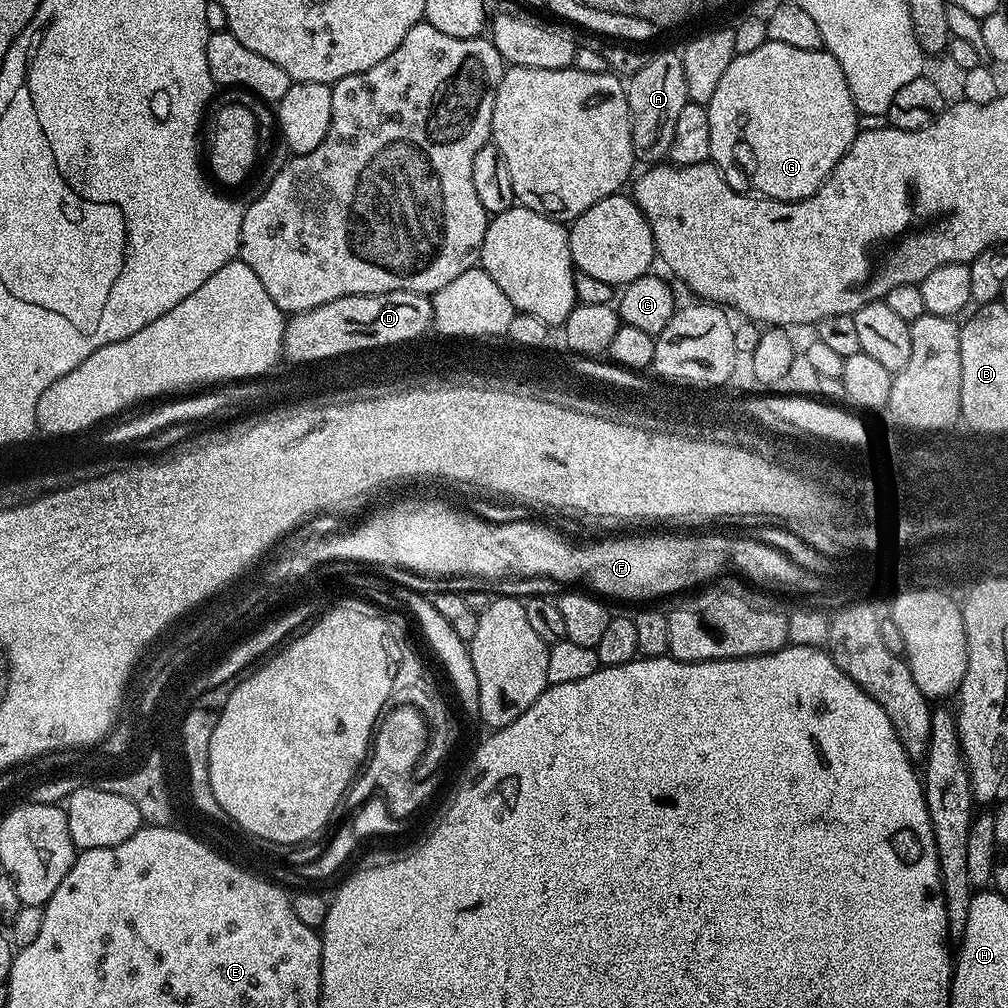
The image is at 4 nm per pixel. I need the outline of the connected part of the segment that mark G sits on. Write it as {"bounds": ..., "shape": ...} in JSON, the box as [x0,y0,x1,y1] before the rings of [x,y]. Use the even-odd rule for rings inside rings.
{"bounds":[706,40,858,200],"shape":[[[768,40],[758,50],[750,50],[750,54],[736,55],[726,66],[726,74],[718,81],[714,89],[714,98],[706,106],[710,118],[710,157],[717,165],[732,164],[737,160],[748,171],[752,184],[761,197],[770,200],[805,200],[810,198],[826,182],[826,178],[836,169],[838,162],[848,153],[848,147],[856,140],[858,131],[858,113],[856,103],[852,101],[850,86],[846,82],[846,74],[842,74],[842,66],[827,50],[798,50],[798,46],[786,46],[786,42]]]}

